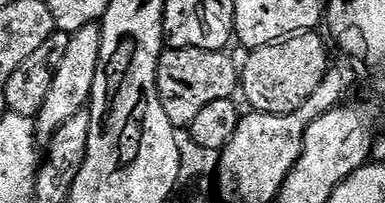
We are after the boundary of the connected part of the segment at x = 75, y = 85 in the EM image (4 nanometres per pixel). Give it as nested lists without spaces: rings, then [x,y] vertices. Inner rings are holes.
[[[99,25],[87,26],[68,35],[66,53],[62,56],[62,64],[58,64],[58,72],[54,72],[54,80],[50,84],[50,90],[46,92],[46,102],[42,104],[34,119],[37,143],[47,144],[56,135],[58,128],[62,128],[62,124],[66,124],[66,120],[70,120],[70,116],[81,113],[87,107],[88,99],[92,96],[100,44]]]

